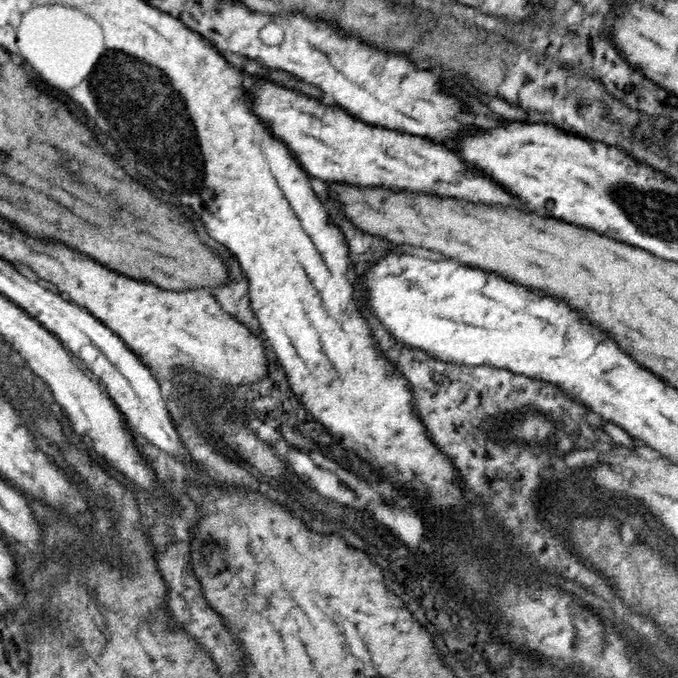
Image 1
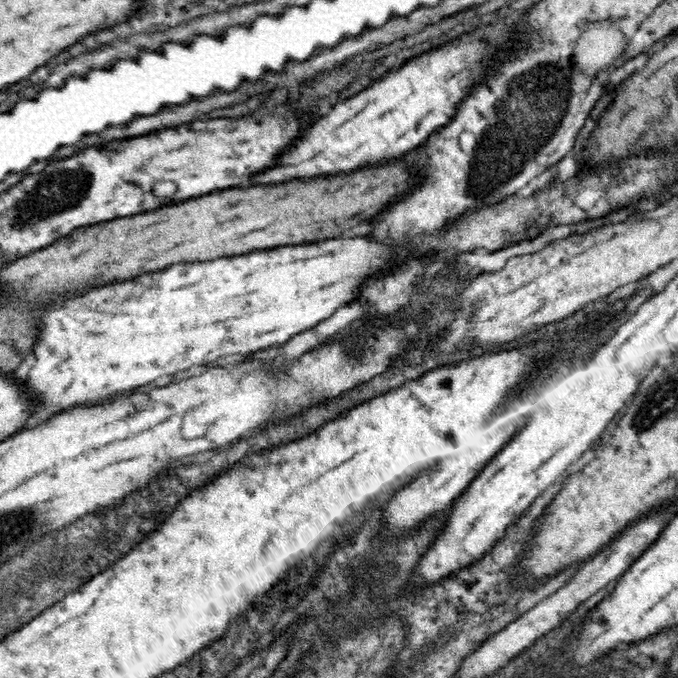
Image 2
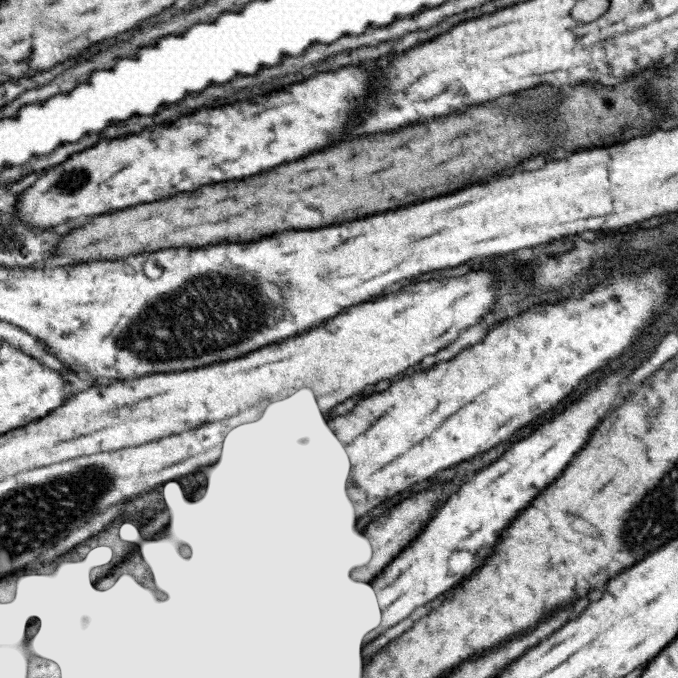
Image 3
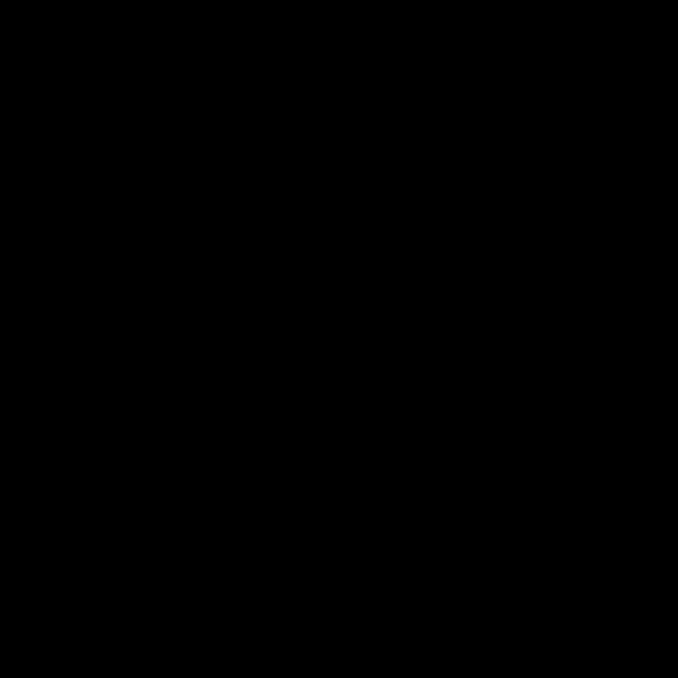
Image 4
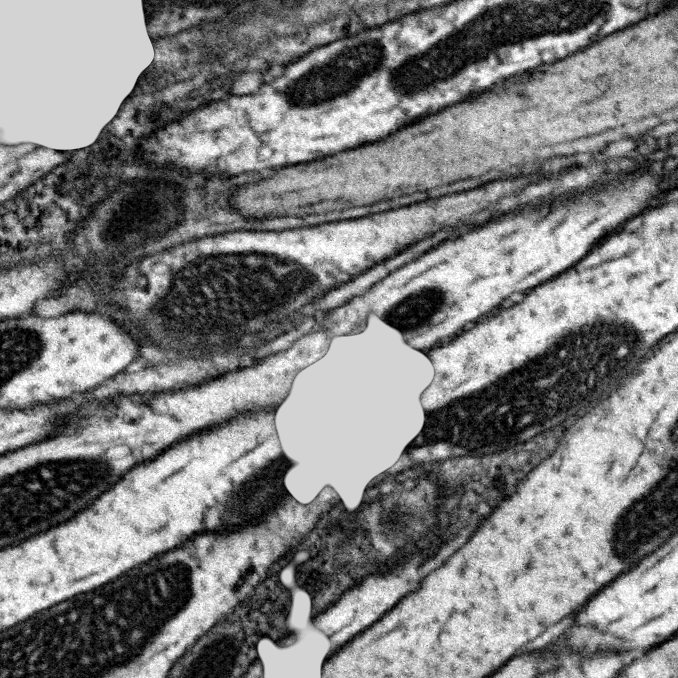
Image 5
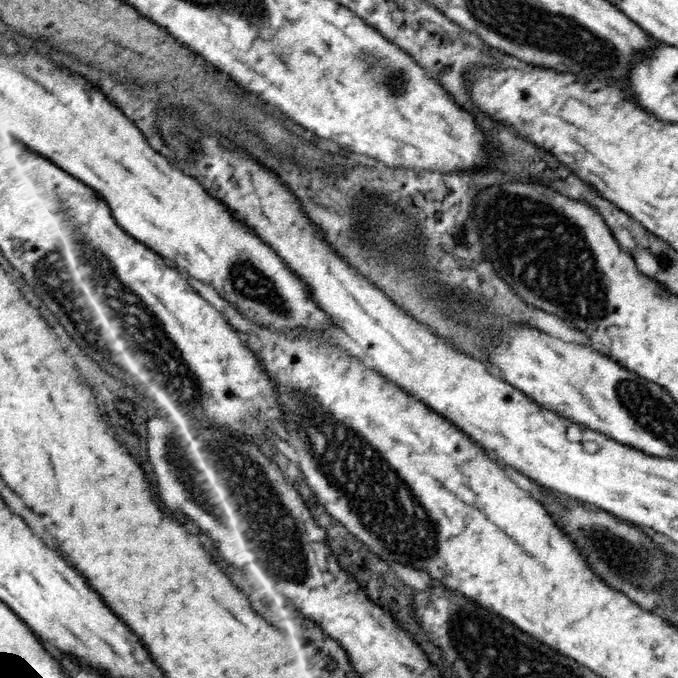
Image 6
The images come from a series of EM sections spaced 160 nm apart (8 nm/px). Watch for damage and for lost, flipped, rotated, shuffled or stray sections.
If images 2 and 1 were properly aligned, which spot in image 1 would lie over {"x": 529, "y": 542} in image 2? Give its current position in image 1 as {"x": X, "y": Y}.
{"x": 147, "y": 548}

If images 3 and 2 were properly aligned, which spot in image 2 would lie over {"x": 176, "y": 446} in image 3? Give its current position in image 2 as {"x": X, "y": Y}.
{"x": 173, "y": 444}

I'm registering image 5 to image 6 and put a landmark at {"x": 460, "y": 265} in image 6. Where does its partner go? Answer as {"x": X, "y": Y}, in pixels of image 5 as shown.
{"x": 235, "y": 241}

